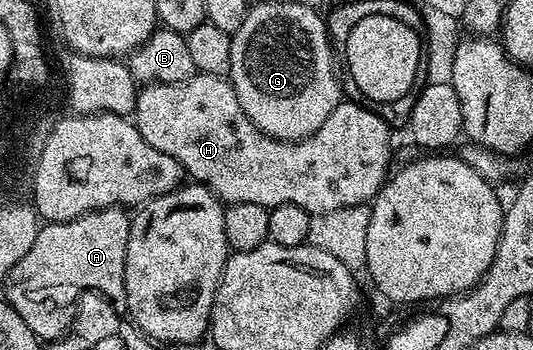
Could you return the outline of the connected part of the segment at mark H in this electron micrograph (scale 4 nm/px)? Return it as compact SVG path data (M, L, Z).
M196 73L181 83L140 88L135 99L133 120L149 147L165 155L173 155L192 182L206 185L227 205L257 203L270 207L297 203L297 207L305 207L305 211L314 215L337 211L337 207L366 205L374 201L389 177L387 168L391 165L392 130L366 104L346 99L340 100L329 119L325 119L313 135L299 141L279 141L268 133L262 133L251 122L249 115L245 115L230 80Z

